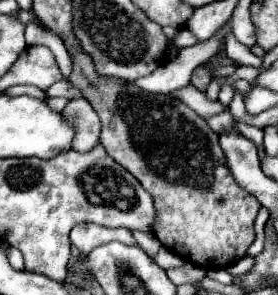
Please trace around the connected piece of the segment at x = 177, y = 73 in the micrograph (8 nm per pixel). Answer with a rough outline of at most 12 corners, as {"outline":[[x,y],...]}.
{"outline":[[231,22],[133,84],[151,94],[187,86],[193,66],[219,52]]}

